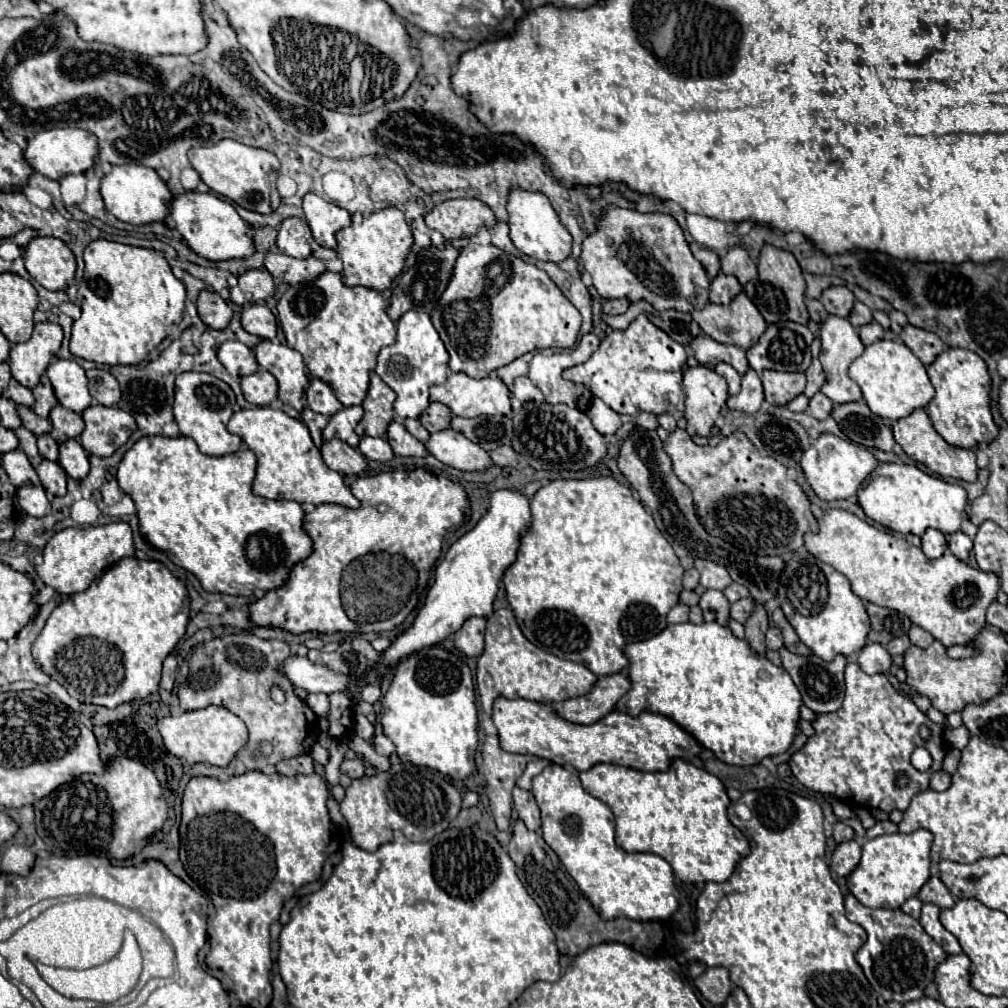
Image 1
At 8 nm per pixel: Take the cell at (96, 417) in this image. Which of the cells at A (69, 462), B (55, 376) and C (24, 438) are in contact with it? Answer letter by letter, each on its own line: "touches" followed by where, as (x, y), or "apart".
A: touches (83, 447)
B: touches (87, 407)
C: apart

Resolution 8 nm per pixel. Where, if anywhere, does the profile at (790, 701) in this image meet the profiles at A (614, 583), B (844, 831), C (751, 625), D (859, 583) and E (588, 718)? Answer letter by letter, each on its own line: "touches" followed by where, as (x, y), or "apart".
A: touches (637, 641)
B: apart
C: touches (752, 648)
D: apart
E: touches (627, 691)

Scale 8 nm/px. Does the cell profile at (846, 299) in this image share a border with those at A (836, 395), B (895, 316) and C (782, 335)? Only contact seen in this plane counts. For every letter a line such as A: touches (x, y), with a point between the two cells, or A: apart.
A: touches (838, 316)
B: apart
C: apart

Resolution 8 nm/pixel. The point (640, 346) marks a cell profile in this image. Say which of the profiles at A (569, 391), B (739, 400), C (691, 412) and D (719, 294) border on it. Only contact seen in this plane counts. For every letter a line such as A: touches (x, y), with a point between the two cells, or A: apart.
A: touches (579, 363)
B: apart
C: touches (683, 390)
D: apart

